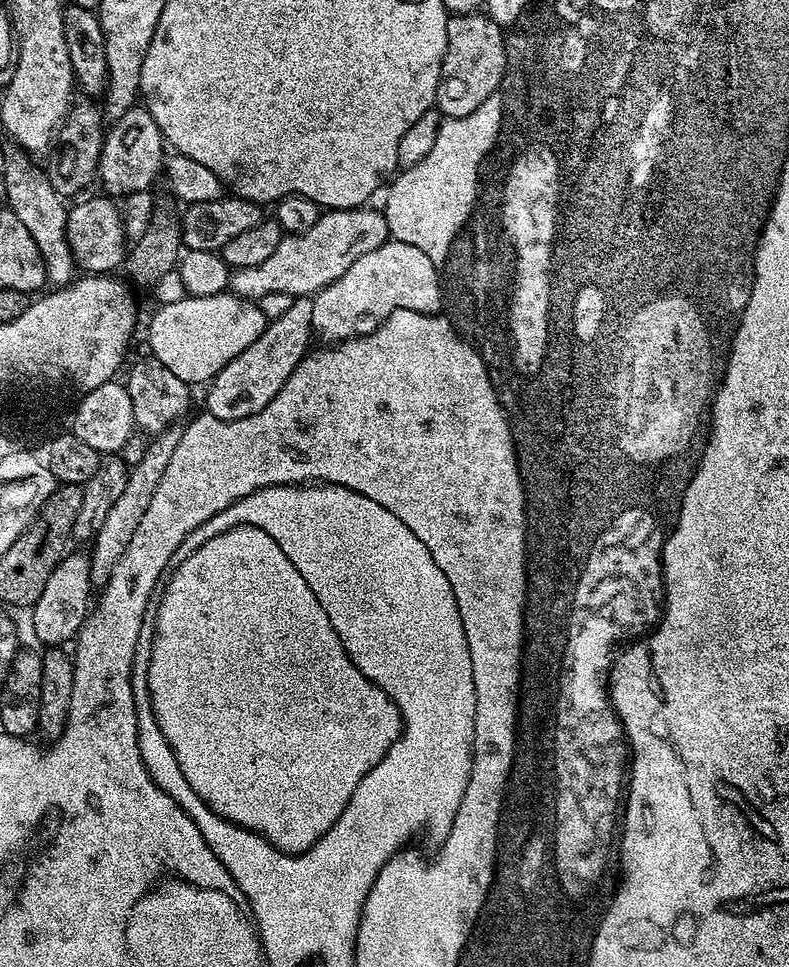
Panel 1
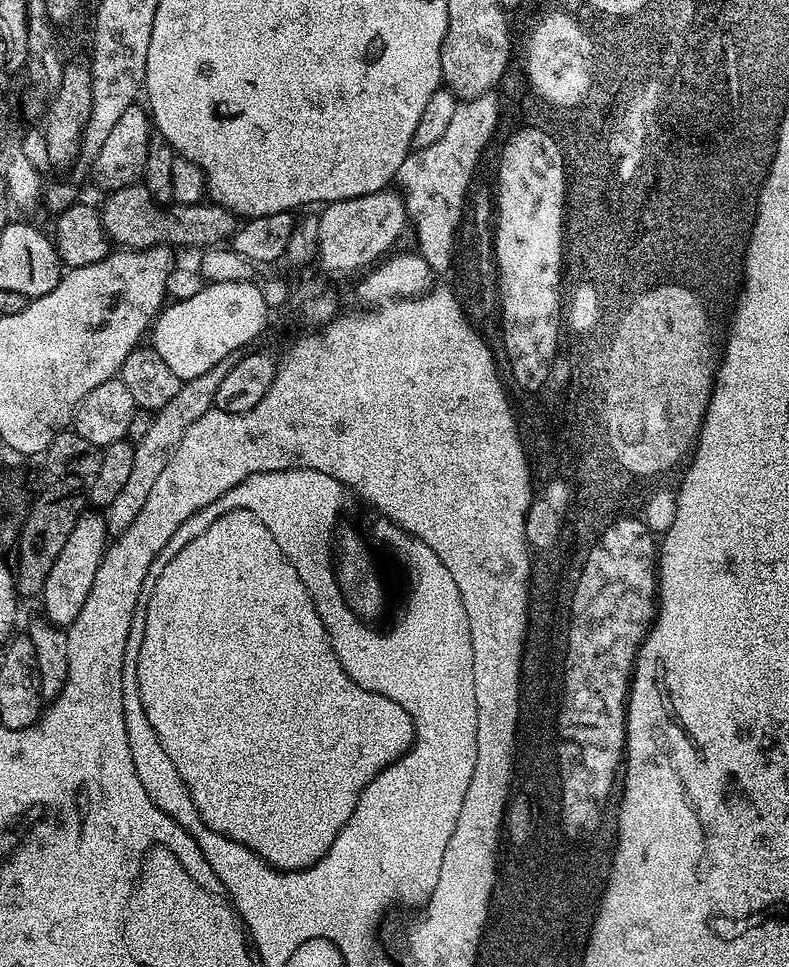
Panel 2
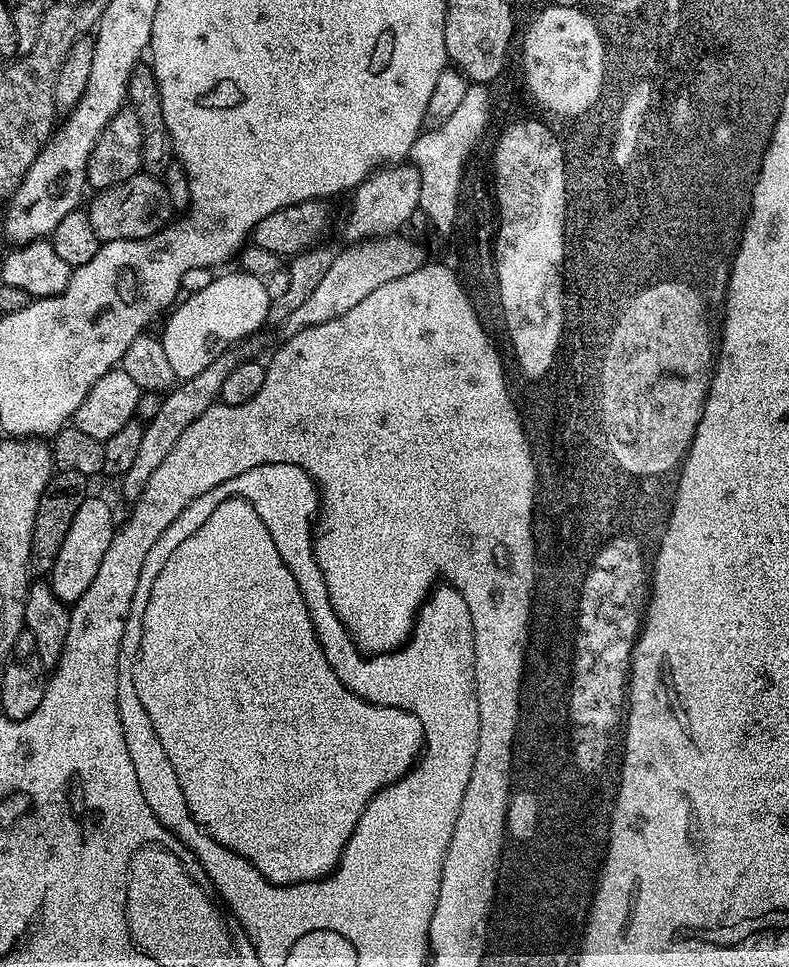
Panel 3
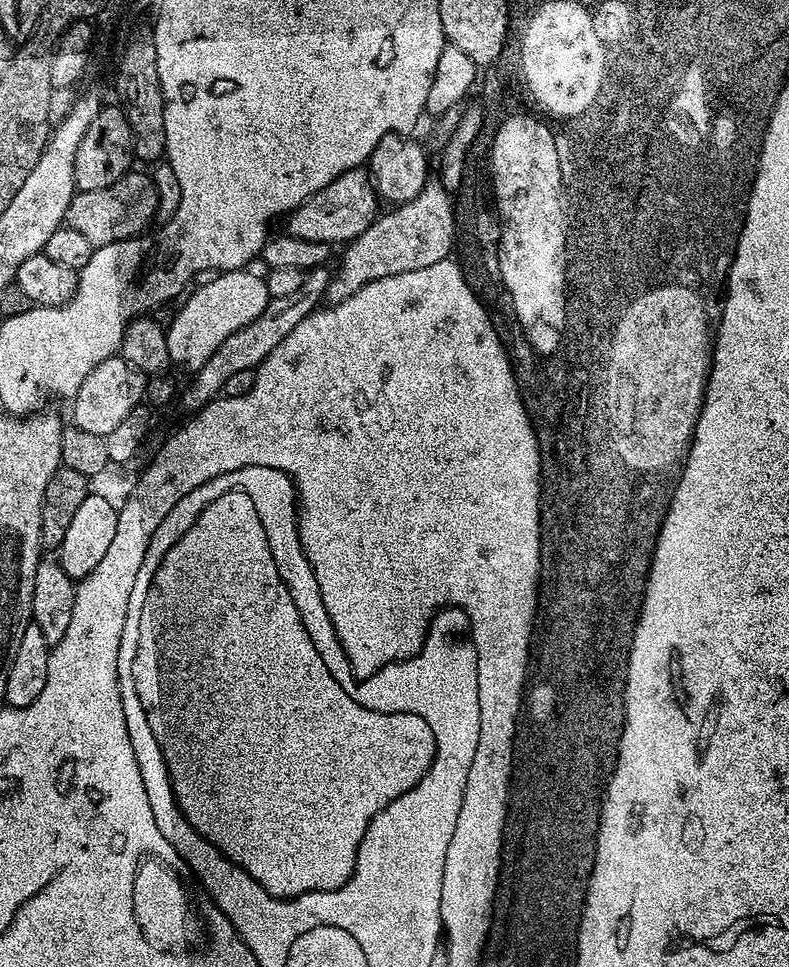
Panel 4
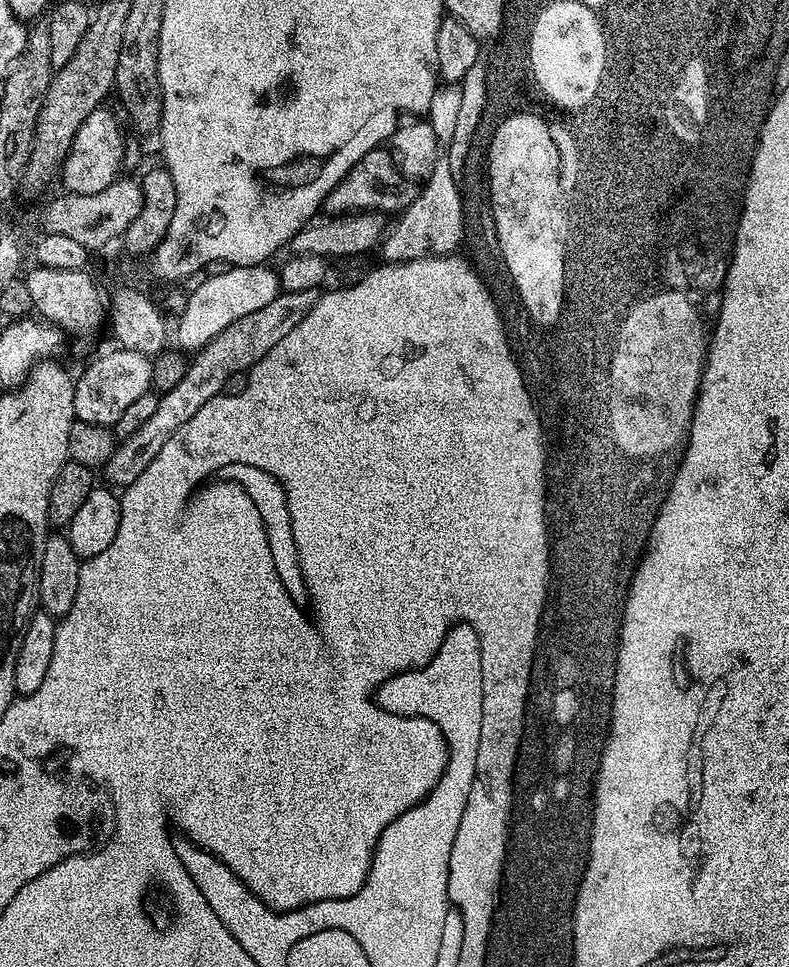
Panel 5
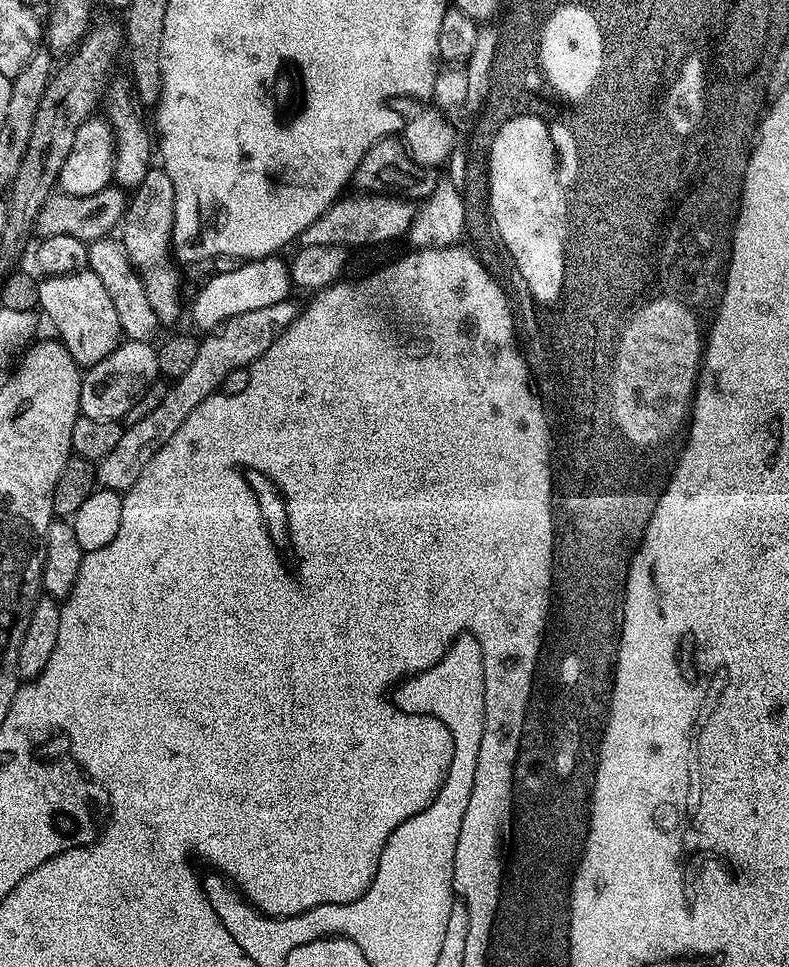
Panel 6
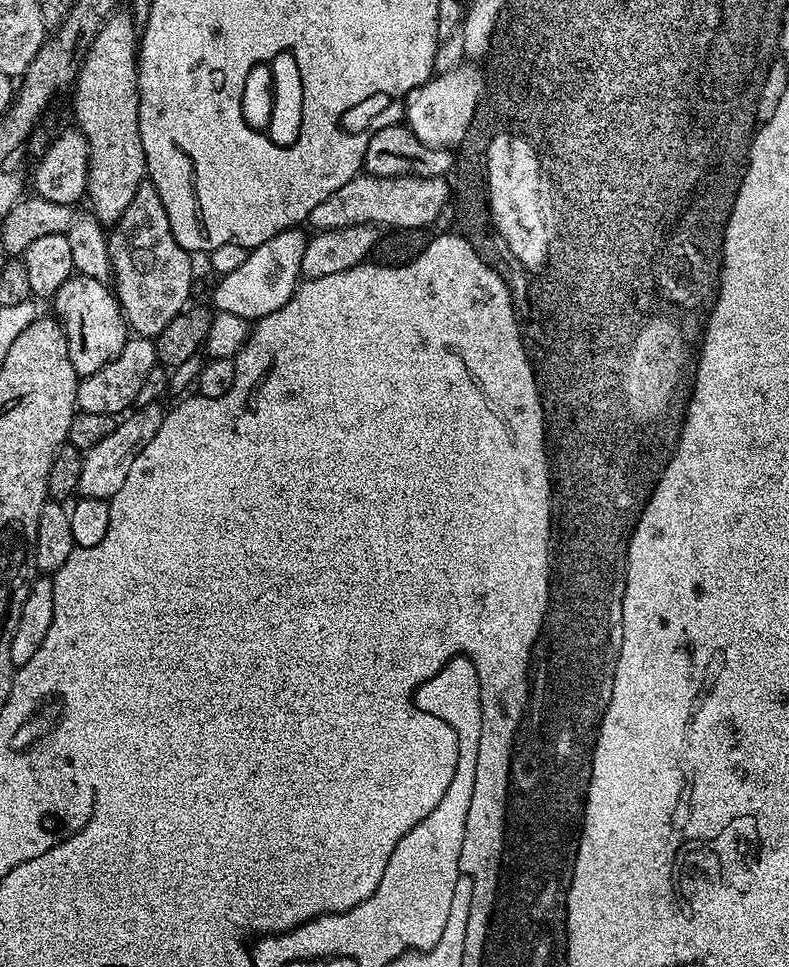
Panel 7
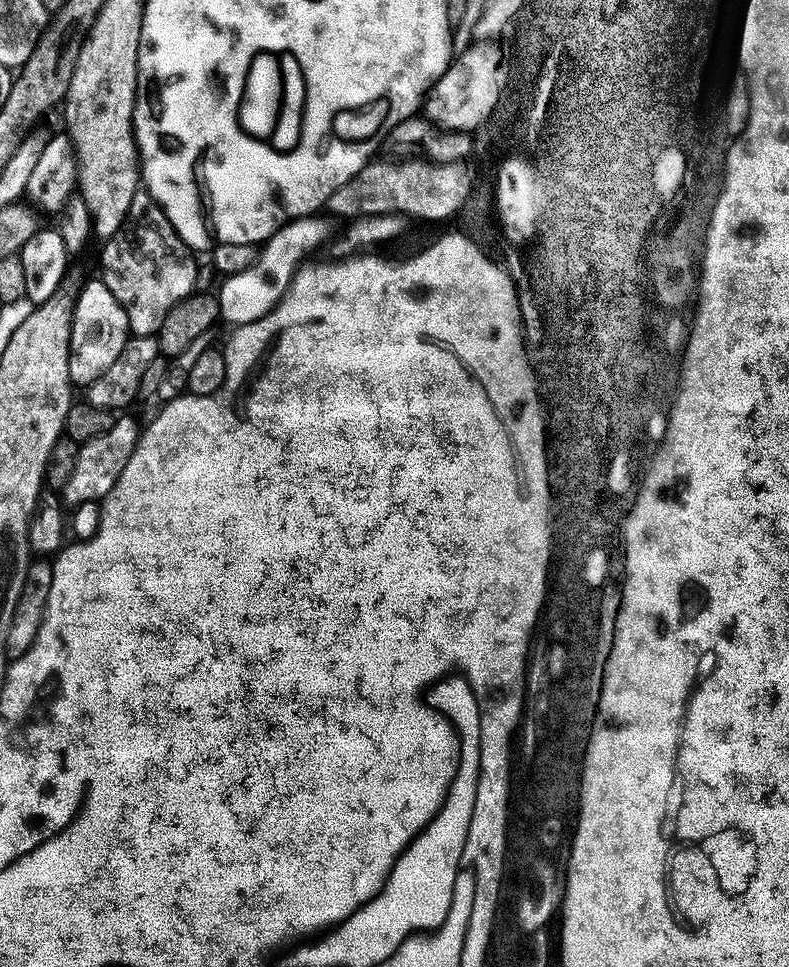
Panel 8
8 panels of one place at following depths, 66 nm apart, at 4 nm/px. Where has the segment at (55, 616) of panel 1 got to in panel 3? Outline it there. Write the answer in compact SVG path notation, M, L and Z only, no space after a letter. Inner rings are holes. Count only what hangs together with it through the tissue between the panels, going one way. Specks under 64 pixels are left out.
M95 494L85 497L77 513L74 514L66 539L62 542L55 564L48 574L48 583L60 601L67 604L76 603L86 592L95 575L98 574L102 558L106 556L110 542L113 541L115 529L116 521L114 522L114 514L109 504Z

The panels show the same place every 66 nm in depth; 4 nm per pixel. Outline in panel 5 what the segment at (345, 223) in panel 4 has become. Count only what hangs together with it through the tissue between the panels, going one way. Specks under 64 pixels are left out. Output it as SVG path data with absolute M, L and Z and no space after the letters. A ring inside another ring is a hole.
M381 146L366 153L346 174L346 178L342 178L342 182L338 182L334 190L330 190L322 208L325 213L328 211L329 217L371 213L373 210L380 214L386 214L386 211L390 210L396 214L414 202L417 193L417 185L407 178L402 178L400 169L396 167L393 153L387 147Z

